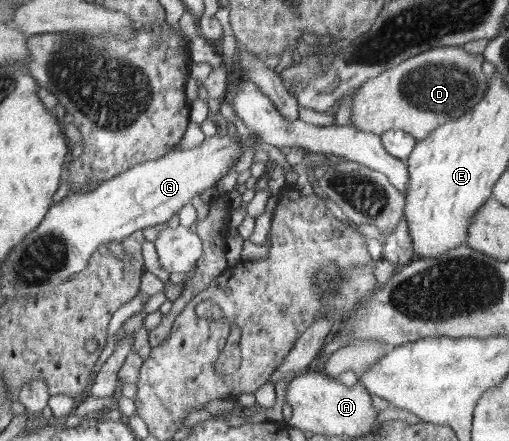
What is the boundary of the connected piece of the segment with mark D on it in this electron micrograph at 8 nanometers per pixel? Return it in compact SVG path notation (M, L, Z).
M461 46L432 48L418 56L412 56L403 64L372 78L352 98L352 124L363 132L383 136L386 132L400 130L414 136L418 142L432 135L440 126L466 115L487 95L489 79L482 74L483 56L464 51Z

